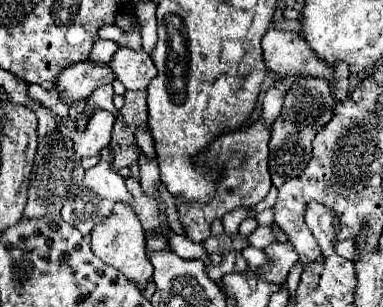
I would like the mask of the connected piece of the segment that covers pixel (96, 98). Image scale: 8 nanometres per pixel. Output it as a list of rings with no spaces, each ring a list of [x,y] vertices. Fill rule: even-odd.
[[[111,83],[96,89],[86,102],[84,112],[87,116],[87,120],[93,116],[96,105],[103,105],[105,106],[105,110],[114,113],[114,115],[118,115],[118,111],[116,111],[113,105],[113,95],[114,91]]]

